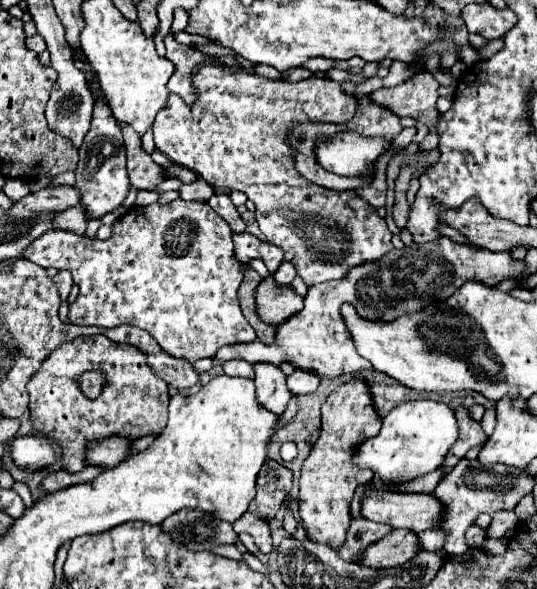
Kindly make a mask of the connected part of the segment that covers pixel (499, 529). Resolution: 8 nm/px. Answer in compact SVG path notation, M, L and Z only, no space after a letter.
M497 511L495 513L495 523L489 525L489 531L487 531L487 537L495 537L495 539L503 539L503 535L509 531L509 529L515 529L517 527L517 515L515 511Z

